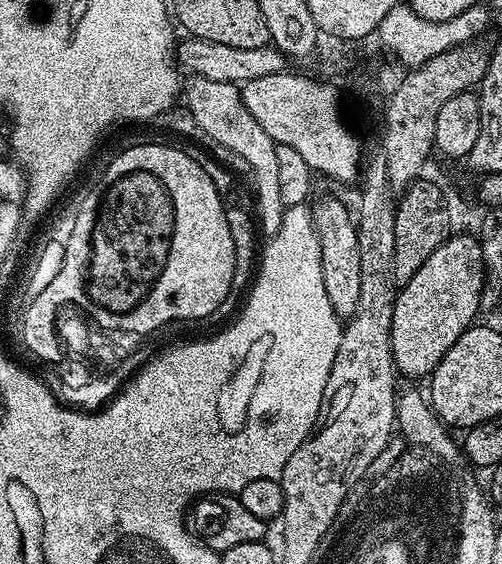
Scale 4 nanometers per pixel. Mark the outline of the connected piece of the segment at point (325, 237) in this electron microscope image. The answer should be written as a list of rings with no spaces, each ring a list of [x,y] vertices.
[[[321,198],[311,206],[315,236],[319,236],[319,256],[323,264],[323,289],[327,291],[327,300],[331,300],[331,308],[338,318],[348,320],[353,317],[355,304],[359,304],[360,265],[359,265],[359,236],[355,225],[354,215],[337,198]]]

